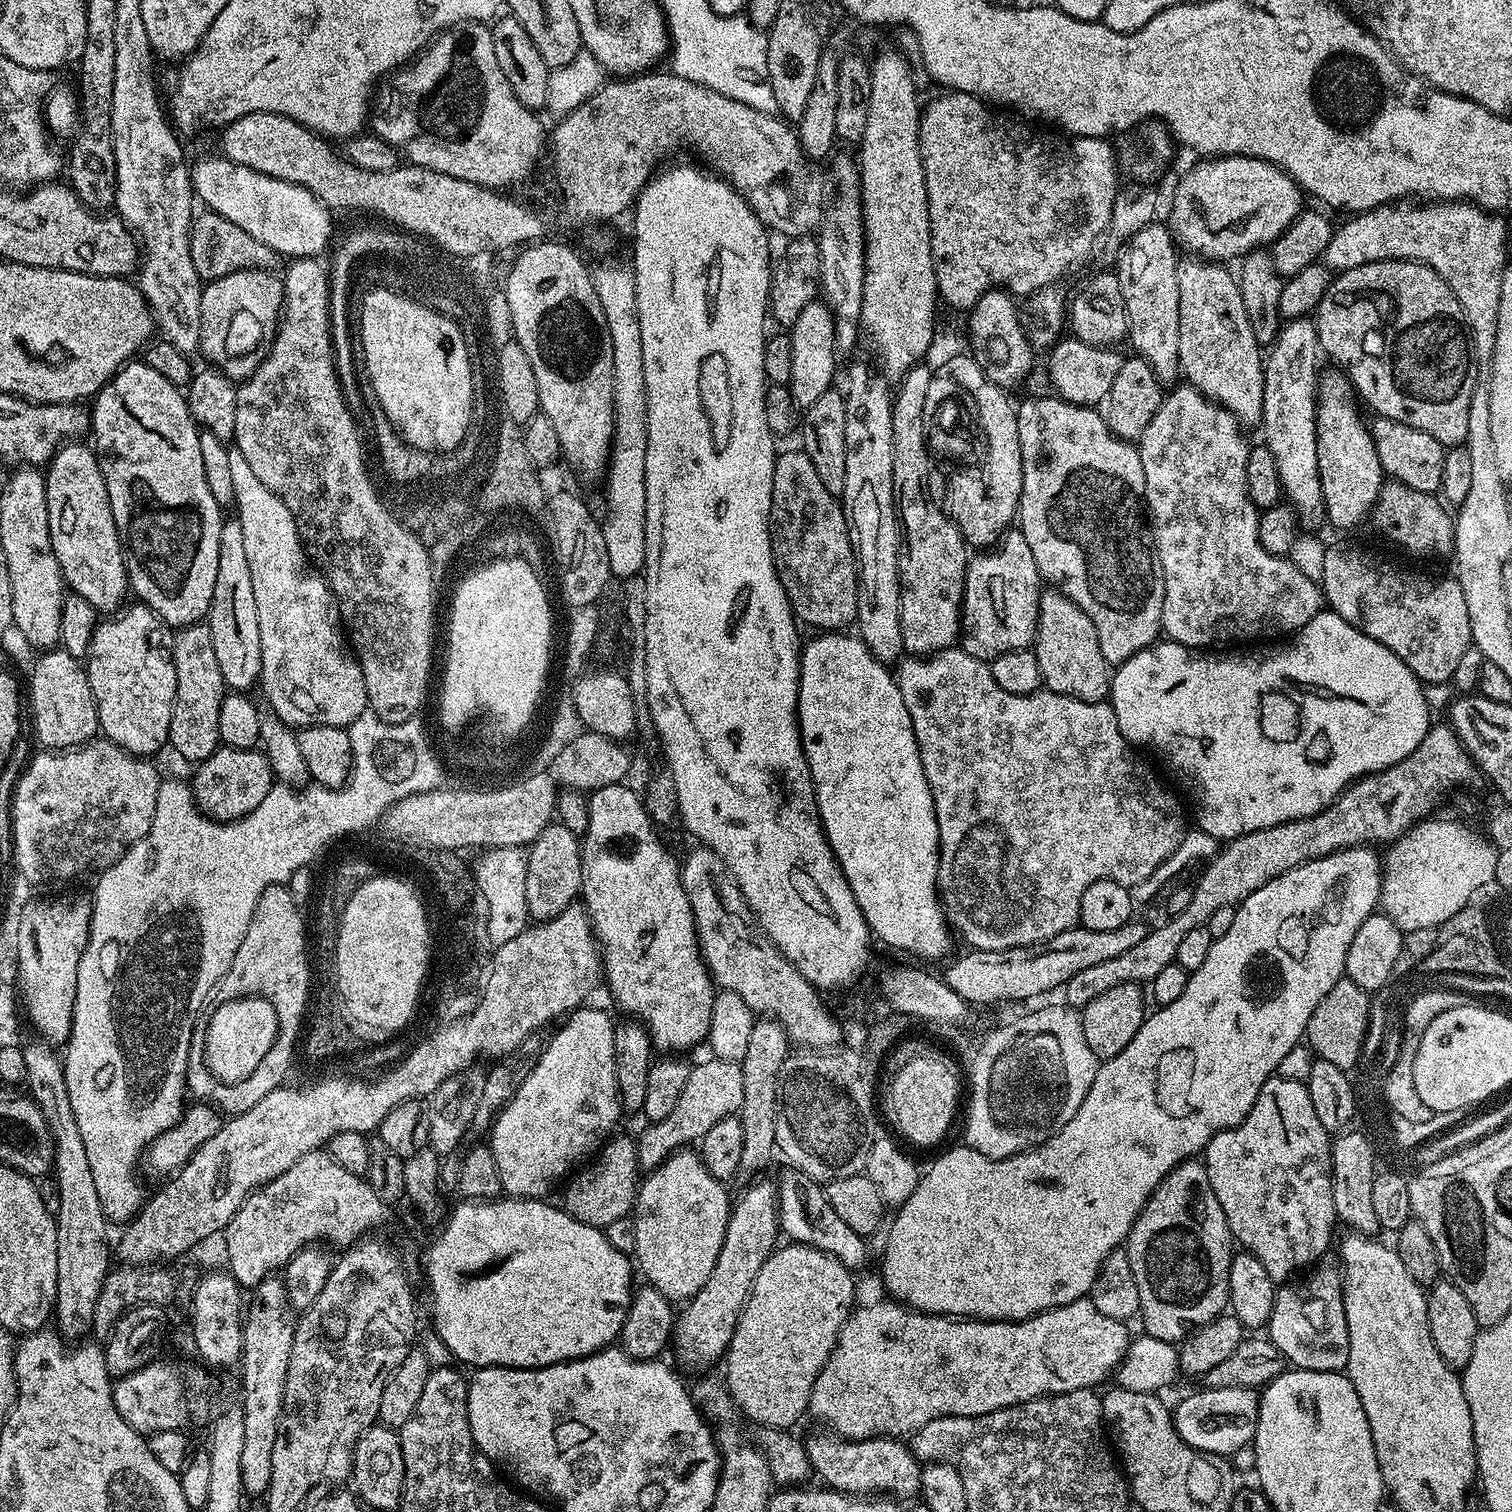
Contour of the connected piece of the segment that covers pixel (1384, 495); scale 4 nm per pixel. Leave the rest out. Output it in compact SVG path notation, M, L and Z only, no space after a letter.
M1389 479L1380 485L1380 493L1372 505L1370 524L1372 520L1373 526L1390 543L1405 548L1412 556L1451 557L1456 543L1456 525L1450 512L1448 516L1447 510L1449 511L1433 493L1414 490L1402 482Z

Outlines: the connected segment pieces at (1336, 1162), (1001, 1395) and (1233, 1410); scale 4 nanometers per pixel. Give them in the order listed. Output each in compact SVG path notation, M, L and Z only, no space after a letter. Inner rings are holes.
M1344 1130L1332 1140L1332 1193L1334 1210L1341 1225L1349 1224L1353 1233L1375 1237L1381 1231L1373 1205L1374 1178L1378 1171L1372 1157L1374 1145L1363 1131Z
M891 1299L876 1300L873 1304L864 1304L845 1320L840 1328L834 1350L828 1361L822 1366L818 1378L812 1387L808 1399L808 1412L816 1415L824 1424L833 1428L837 1437L846 1440L873 1440L875 1436L900 1438L905 1434L918 1431L926 1422L934 1422L934 1418L943 1416L981 1416L999 1408L1009 1408L1039 1396L1055 1396L1057 1392L1073 1392L1079 1388L1095 1389L1104 1379L1115 1373L1119 1363L1128 1353L1130 1335L1121 1321L1106 1318L1094 1307L1091 1299L1075 1300L1066 1306L1052 1308L1048 1312L1040 1312L1036 1316L1028 1316L1025 1320L977 1320L975 1318L953 1318L951 1316L932 1316L928 1312L917 1312L916 1309Z
M1204 1388L1200 1392L1192 1392L1172 1412L1172 1421L1176 1424L1182 1442L1197 1448L1199 1452L1212 1452L1215 1456L1231 1457L1240 1447L1251 1444L1256 1435L1260 1397L1255 1388Z

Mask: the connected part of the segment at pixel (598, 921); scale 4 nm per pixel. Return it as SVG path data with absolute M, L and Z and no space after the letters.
M624 782L618 784L607 784L595 789L587 797L588 801L588 829L582 837L580 849L580 861L582 862L582 882L580 890L582 893L582 904L587 911L588 921L592 926L592 932L596 942L602 949L603 979L608 980L608 988L616 999L616 1004L624 1012L629 1012L629 1017L635 1018L643 1024L652 1038L653 1049L662 1051L664 1054L684 1054L687 1048L695 1044L703 1045L708 1038L710 1030L710 1010L714 1006L714 998L717 989L714 987L712 975L708 967L704 965L704 955L700 953L700 939L696 936L696 923L690 906L690 898L686 898L686 890L680 881L681 865L678 860L668 853L666 845L660 841L657 825L654 823L649 811L644 807L644 802L639 791L628 788Z

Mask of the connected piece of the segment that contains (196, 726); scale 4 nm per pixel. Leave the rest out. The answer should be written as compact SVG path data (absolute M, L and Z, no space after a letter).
M207 623L185 624L172 640L172 661L176 671L176 693L174 706L170 714L170 730L168 731L168 744L184 760L199 762L210 758L221 747L218 734L218 722L222 702L226 695L226 685L222 678L222 670L218 670L218 657L214 655L214 641L210 639L210 630Z

